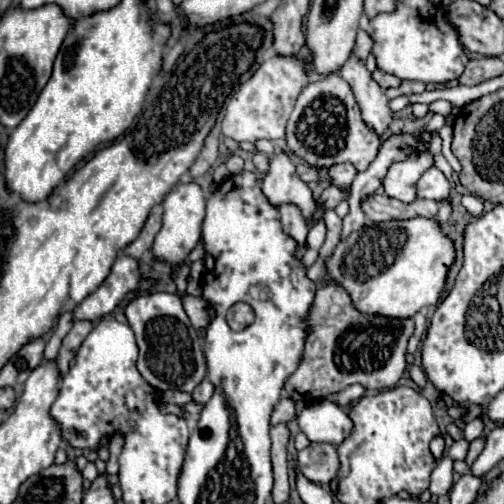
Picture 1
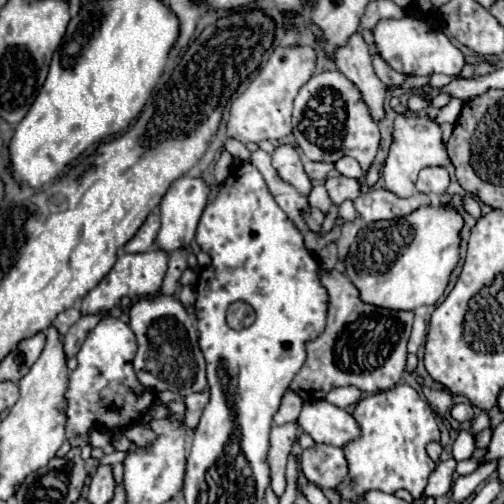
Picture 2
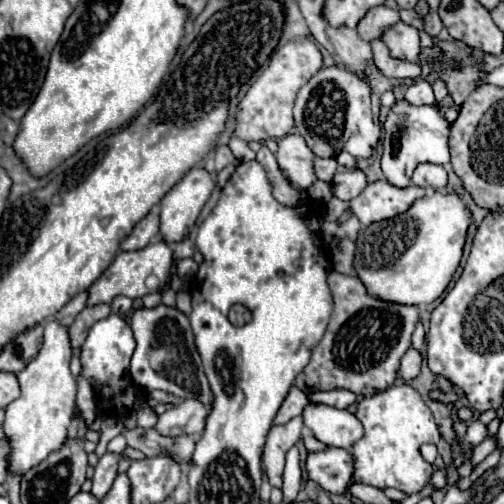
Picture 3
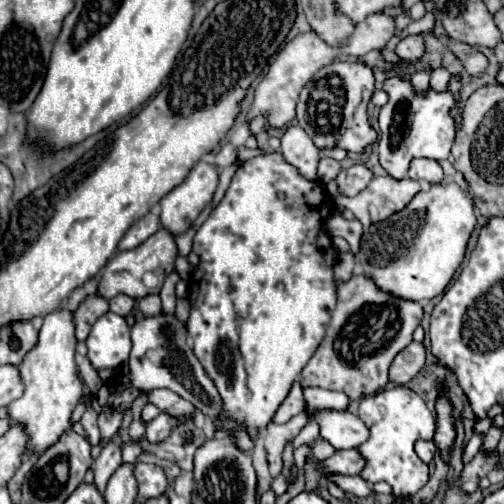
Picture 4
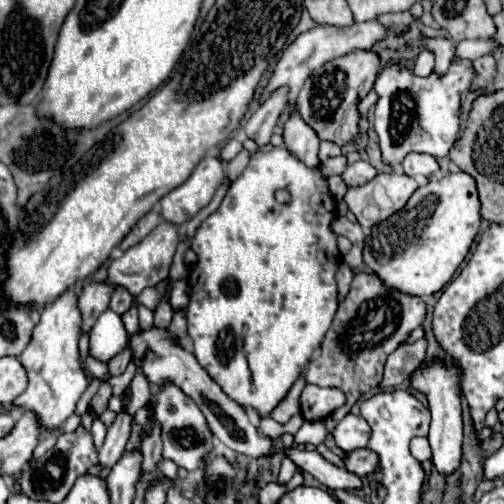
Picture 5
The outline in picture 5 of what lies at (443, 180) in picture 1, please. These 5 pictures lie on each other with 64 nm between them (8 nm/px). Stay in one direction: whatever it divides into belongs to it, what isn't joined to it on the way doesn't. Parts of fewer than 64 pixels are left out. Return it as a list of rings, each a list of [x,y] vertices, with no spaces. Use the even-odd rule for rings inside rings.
[[[412,154],[412,156],[406,156],[402,168],[404,168],[404,172],[408,176],[422,174],[426,178],[430,178],[432,174],[436,174],[440,170],[436,158],[434,156],[428,156],[428,154]]]

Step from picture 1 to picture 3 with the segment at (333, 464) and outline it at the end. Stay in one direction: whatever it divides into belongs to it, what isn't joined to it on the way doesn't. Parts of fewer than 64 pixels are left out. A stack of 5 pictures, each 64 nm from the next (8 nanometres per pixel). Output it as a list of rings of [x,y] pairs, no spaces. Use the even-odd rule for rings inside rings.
[[[326,448],[308,452],[306,472],[332,494],[344,494],[352,476],[352,456],[344,448]]]

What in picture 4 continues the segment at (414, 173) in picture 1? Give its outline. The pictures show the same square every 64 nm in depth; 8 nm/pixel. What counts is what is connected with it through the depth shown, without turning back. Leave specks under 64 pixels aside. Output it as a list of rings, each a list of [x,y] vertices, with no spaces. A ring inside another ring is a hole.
[[[394,76],[384,82],[384,90],[388,92],[390,100],[386,106],[382,106],[378,122],[380,122],[380,166],[386,170],[388,176],[394,180],[404,180],[410,170],[410,162],[416,158],[430,158],[430,160],[448,160],[450,146],[454,142],[454,118],[450,116],[450,110],[456,104],[454,90],[460,90],[460,80],[452,78],[448,84],[448,90],[442,94],[436,94],[430,90],[426,96],[418,96],[412,90],[412,84],[408,78]]]

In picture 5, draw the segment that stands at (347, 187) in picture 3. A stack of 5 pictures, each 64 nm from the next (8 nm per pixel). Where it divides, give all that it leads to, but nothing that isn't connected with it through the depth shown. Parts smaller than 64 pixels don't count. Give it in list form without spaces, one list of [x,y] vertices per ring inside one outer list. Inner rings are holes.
[[[354,162],[342,172],[342,180],[348,188],[356,188],[370,182],[376,174],[376,168],[372,168],[368,162]]]

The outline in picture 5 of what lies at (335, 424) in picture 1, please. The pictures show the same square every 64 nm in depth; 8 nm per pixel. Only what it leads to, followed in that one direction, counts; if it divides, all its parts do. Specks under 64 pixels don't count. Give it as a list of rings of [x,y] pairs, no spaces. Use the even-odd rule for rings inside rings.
[[[346,414],[342,420],[336,422],[332,436],[334,436],[334,442],[340,450],[350,452],[356,448],[364,448],[368,444],[370,426],[362,416]]]

